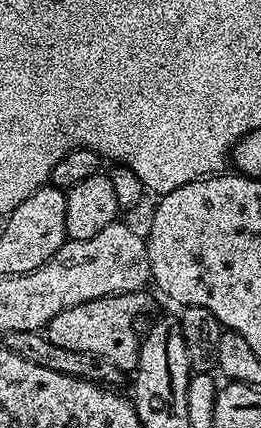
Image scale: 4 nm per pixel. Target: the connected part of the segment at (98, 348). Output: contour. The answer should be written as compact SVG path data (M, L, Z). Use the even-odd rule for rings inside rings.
M146 291L121 293L111 297L92 299L88 303L80 303L76 307L60 311L60 315L56 315L46 324L45 337L57 347L102 355L116 367L133 371L138 368L142 339L151 320L148 294L149 292Z

